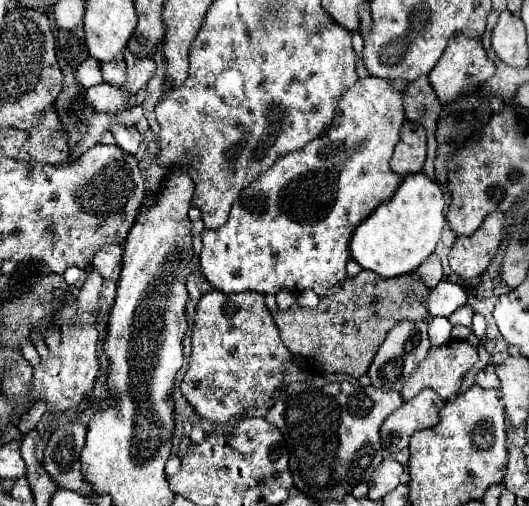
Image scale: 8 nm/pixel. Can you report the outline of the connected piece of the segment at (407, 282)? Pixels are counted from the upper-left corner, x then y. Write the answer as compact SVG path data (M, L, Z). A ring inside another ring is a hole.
M363 270L357 276L333 286L329 294L319 300L315 310L299 306L277 310L273 320L279 328L283 344L291 350L291 354L307 358L317 374L343 372L359 378L367 374L377 348L399 320L429 320L427 308L421 304L423 292L427 290L429 288L413 274L385 280Z

